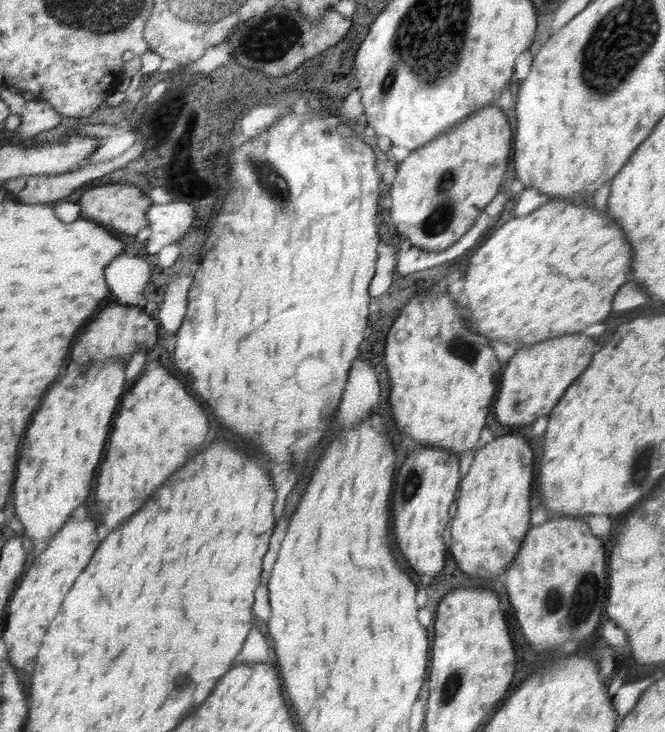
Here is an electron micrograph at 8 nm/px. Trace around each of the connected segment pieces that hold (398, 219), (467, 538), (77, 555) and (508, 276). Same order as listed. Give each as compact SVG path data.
M497 103L473 112L438 138L418 150L413 150L397 166L396 178L390 190L392 206L386 221L394 234L407 239L414 248L423 250L450 248L472 228L486 205L490 204L499 193L498 188L508 168L510 150L512 150L512 130L508 125L507 116L497 107Z
M517 431L496 437L476 452L468 473L460 481L457 512L452 520L450 552L458 568L478 580L494 580L513 563L530 529L530 496L534 482L534 453Z
M89 515L82 521L70 517L58 534L54 535L50 546L47 545L45 551L34 558L32 567L28 568L24 580L20 582L11 604L8 605L8 618L5 620L4 632L1 634L6 648L6 658L12 662L16 670L22 668L25 670L28 660L32 660L38 654L42 636L59 613L64 597L90 562L96 548L98 548L96 523Z
M552 196L549 198L548 203L544 204L542 208L538 208L524 216L518 216L507 221L504 225L500 226L488 240L476 250L476 253L470 257L470 262L466 268L466 274L463 277L462 290L460 295L468 298L468 308L465 318L467 318L467 326L472 332L481 334L490 340L502 342L502 344L518 344L518 348L530 346L532 344L540 344L545 340L551 338L558 338L565 334L580 333L580 330L588 328L591 324L602 322L608 312L610 312L610 302L616 290L628 280L628 270L630 270L630 260L632 260L632 250L628 246L628 242L624 240L624 234L620 230L621 226L611 221L607 216L607 210L597 213L595 209L589 209L586 204L591 201L584 200L582 203L574 203L574 201L566 201L564 198L556 198Z

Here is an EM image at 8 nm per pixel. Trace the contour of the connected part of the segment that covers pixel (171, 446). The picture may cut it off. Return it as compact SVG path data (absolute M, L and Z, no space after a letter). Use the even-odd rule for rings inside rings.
M166 368L144 372L136 384L124 393L118 418L114 420L114 428L110 434L108 454L100 466L100 478L98 478L94 500L106 530L114 530L122 526L128 520L128 516L140 510L155 490L158 490L176 470L180 470L188 460L192 460L202 450L206 434L208 434L208 414L202 408L202 404L188 394L182 380L174 378Z

